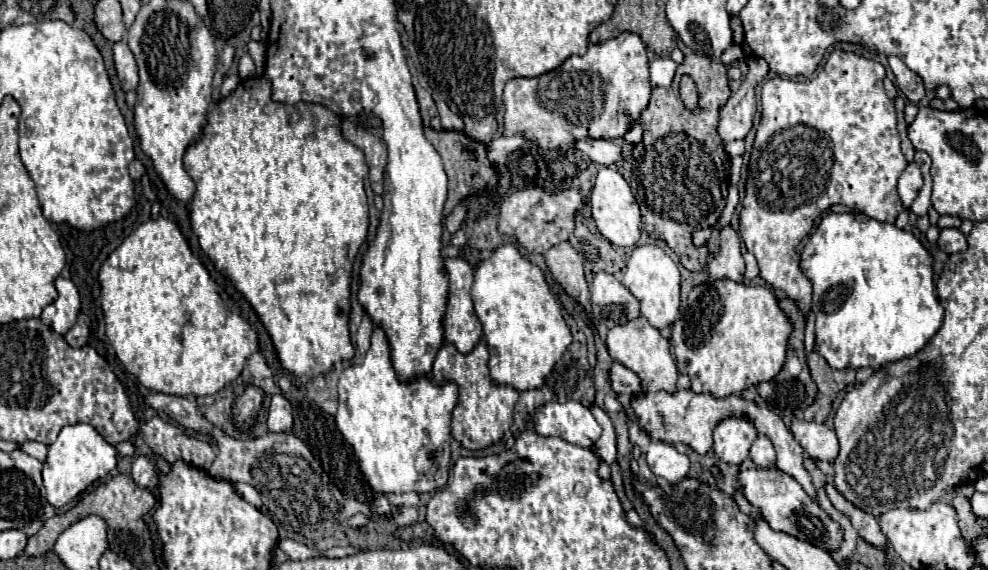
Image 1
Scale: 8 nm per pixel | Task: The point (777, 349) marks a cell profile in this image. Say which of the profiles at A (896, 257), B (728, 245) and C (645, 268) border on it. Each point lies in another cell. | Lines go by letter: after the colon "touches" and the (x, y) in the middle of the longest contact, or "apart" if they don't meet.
A: apart
B: touches (729, 279)
C: touches (675, 320)

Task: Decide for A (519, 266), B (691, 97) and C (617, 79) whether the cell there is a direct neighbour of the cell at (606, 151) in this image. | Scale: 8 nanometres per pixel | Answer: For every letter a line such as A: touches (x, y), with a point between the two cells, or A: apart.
A: apart
B: apart
C: touches (590, 137)

